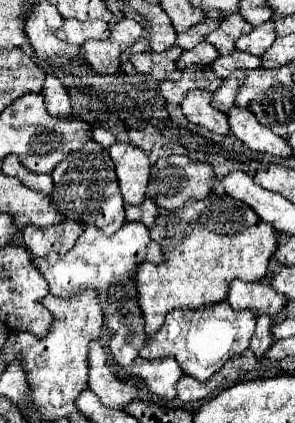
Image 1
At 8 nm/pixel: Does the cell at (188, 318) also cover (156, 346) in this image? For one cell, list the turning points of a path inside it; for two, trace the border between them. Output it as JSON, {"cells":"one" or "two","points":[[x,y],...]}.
{"cells":"one","points":[[178,346],[170,348]]}

